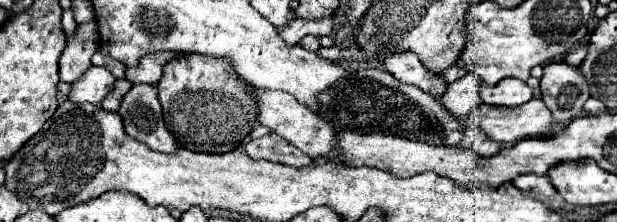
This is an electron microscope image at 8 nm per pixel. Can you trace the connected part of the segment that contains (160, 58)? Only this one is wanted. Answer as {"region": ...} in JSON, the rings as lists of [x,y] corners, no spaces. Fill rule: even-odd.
{"region":[[[155,52],[155,54],[145,54],[143,58],[139,58],[139,66],[127,68],[125,70],[125,78],[133,84],[157,84],[161,78],[161,68],[173,58],[175,54],[163,54],[163,52]]]}

